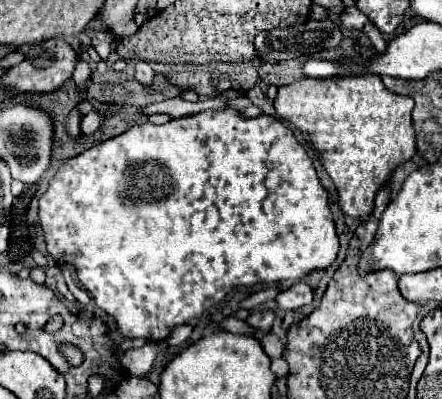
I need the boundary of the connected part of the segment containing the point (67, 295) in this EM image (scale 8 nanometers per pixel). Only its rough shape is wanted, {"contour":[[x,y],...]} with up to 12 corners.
{"contour":[[54,265],[56,285],[59,294],[75,303],[76,299],[68,290],[68,286],[59,267]]}

